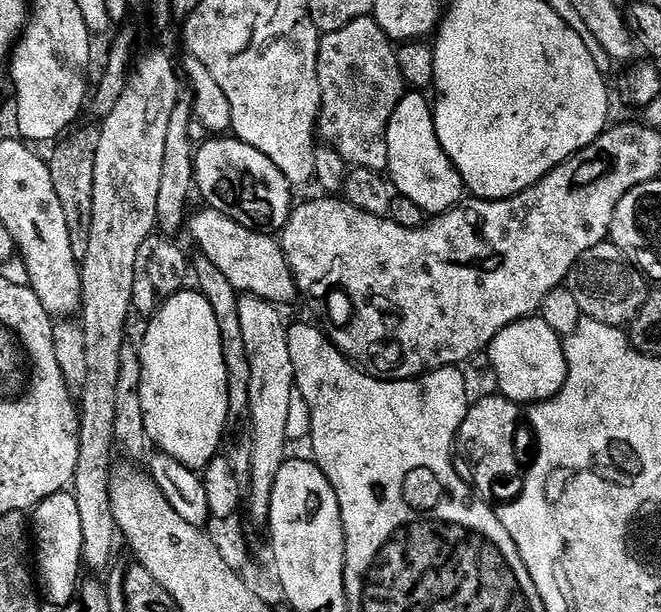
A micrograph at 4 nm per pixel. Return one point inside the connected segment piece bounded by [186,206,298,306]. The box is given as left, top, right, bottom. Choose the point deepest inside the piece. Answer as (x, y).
(253, 262)

